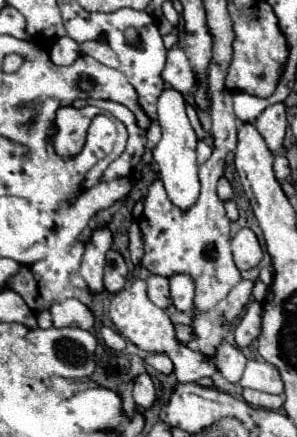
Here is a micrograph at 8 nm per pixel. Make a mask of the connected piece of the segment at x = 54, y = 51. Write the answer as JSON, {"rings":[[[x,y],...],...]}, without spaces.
{"rings":[[[62,36],[54,42],[54,46],[50,48],[50,60],[56,64],[56,66],[68,66],[72,64],[76,58],[80,56],[80,46],[68,38],[68,36]]]}

